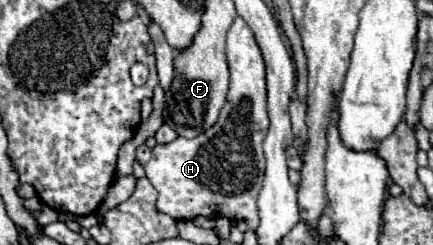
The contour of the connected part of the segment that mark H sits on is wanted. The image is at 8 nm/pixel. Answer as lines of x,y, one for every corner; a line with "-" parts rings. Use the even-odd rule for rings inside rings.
236,17
226,39
226,55
228,55
228,67
230,67
230,91
226,105
220,111
218,121
204,131
202,135
194,139
178,137
172,143
156,145
152,149
150,161
144,165
146,177
158,191
158,211
174,217
174,219
192,219
198,215
216,217
226,215
228,219
244,219
250,227
260,223
256,199
260,193
260,187
264,183
264,135
268,133
268,109
266,109
266,83
264,83
264,61
260,47
254,41
254,35
250,27

